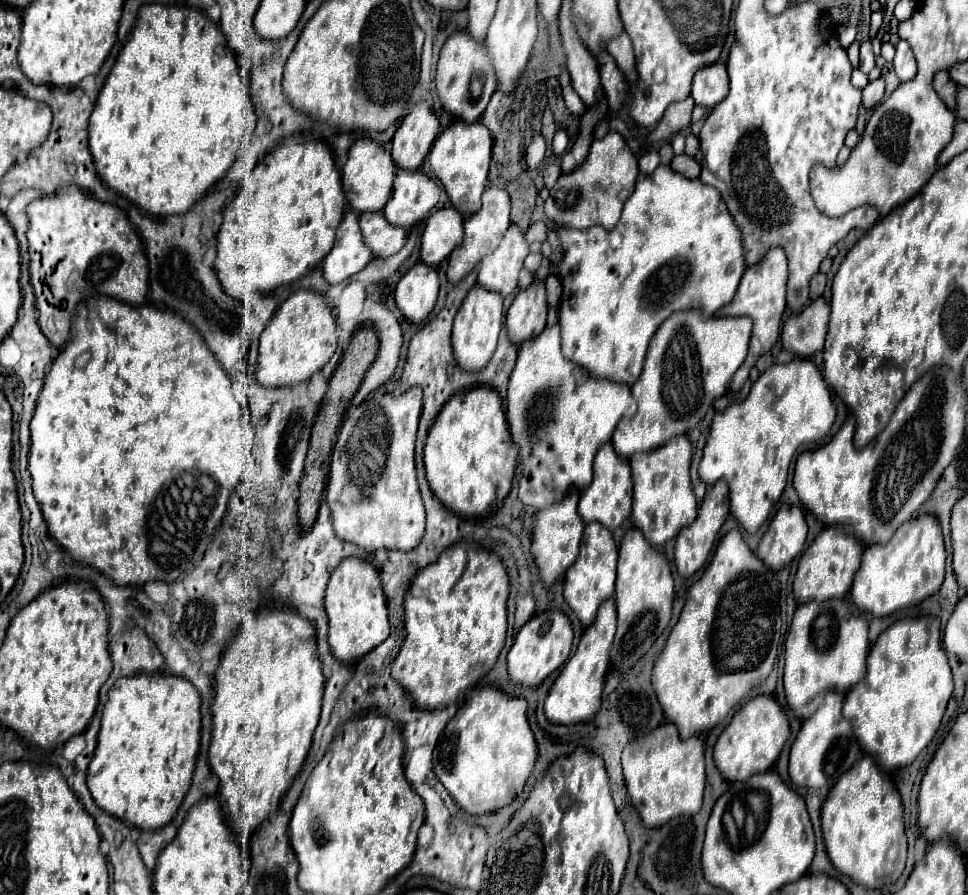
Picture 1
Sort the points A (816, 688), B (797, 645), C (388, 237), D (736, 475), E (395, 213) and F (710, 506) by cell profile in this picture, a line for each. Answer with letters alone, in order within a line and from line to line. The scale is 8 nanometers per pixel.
A B
C
D
E
F

